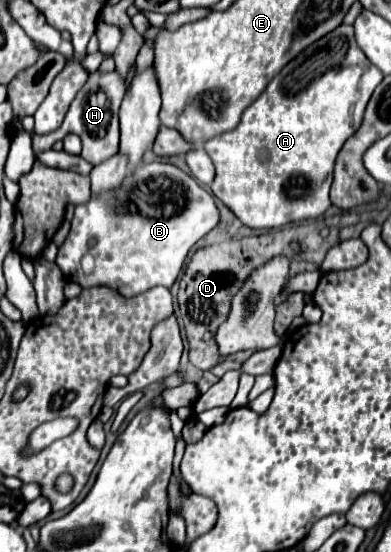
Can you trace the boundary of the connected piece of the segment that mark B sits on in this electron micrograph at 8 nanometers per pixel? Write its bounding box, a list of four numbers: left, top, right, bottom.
[57,163,219,299]

